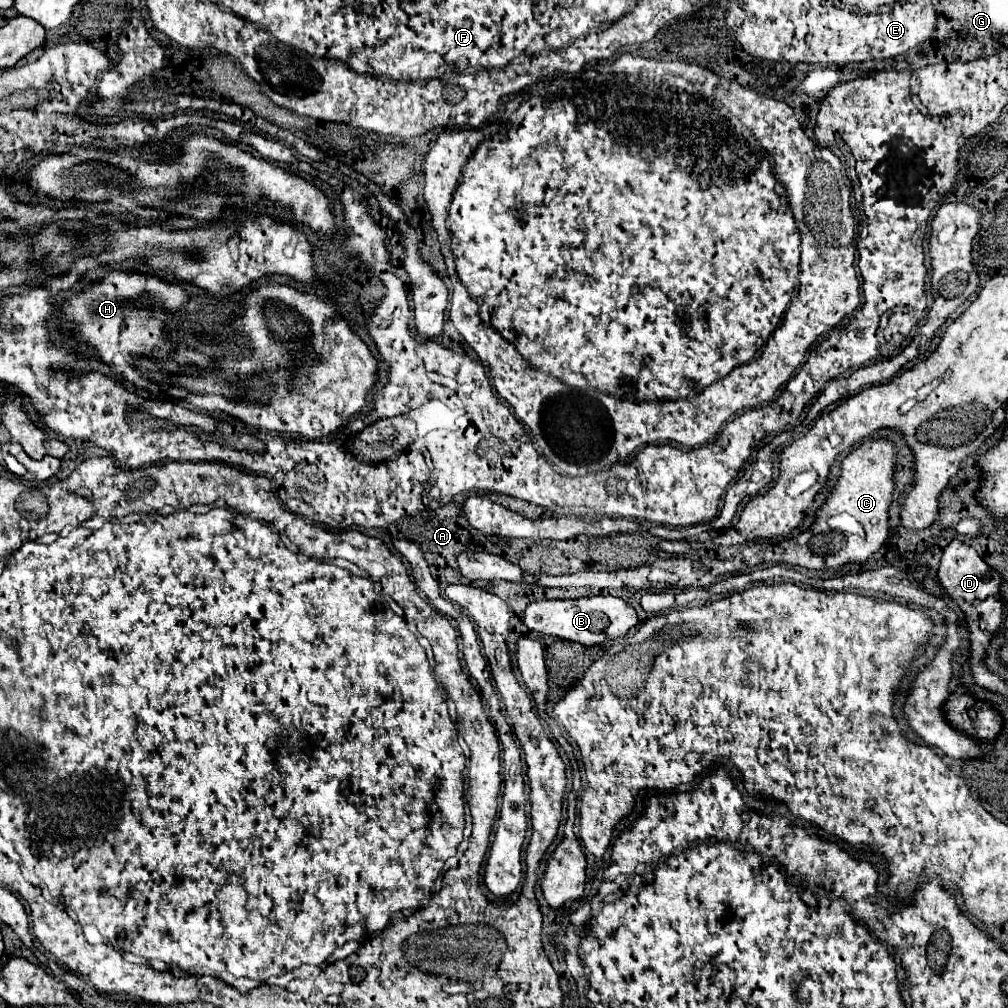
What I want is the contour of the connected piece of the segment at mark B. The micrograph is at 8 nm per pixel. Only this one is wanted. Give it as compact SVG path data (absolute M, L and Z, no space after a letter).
M592 596L592 598L576 598L576 600L538 600L526 606L524 624L530 630L540 634L558 636L562 640L580 642L584 646L600 646L606 640L614 640L624 636L630 628L638 624L636 610L614 596Z

